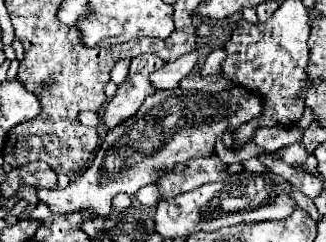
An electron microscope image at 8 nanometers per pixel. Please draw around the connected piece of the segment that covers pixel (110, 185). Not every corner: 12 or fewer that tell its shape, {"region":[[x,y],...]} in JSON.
{"region":[[241,86],[157,90],[109,130],[53,214],[109,218],[161,172],[261,114]]}

